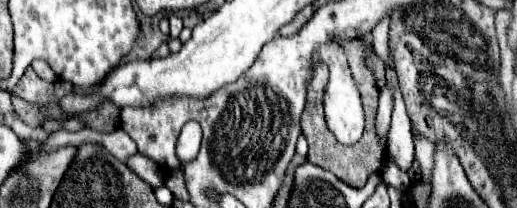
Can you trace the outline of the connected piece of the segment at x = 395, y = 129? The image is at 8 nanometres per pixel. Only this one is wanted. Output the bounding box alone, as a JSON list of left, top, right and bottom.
[386,68,414,170]

